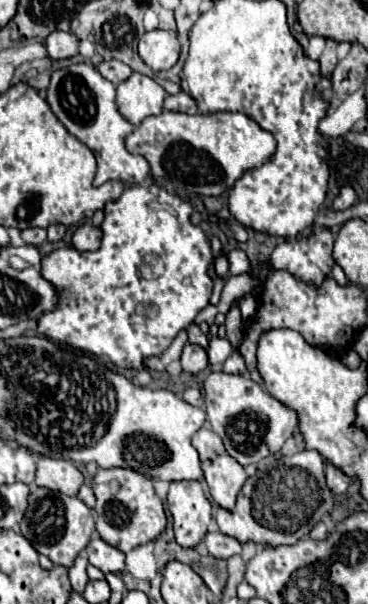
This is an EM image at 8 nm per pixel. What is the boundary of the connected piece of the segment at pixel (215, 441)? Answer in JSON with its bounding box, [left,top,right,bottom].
[193,428,225,460]

